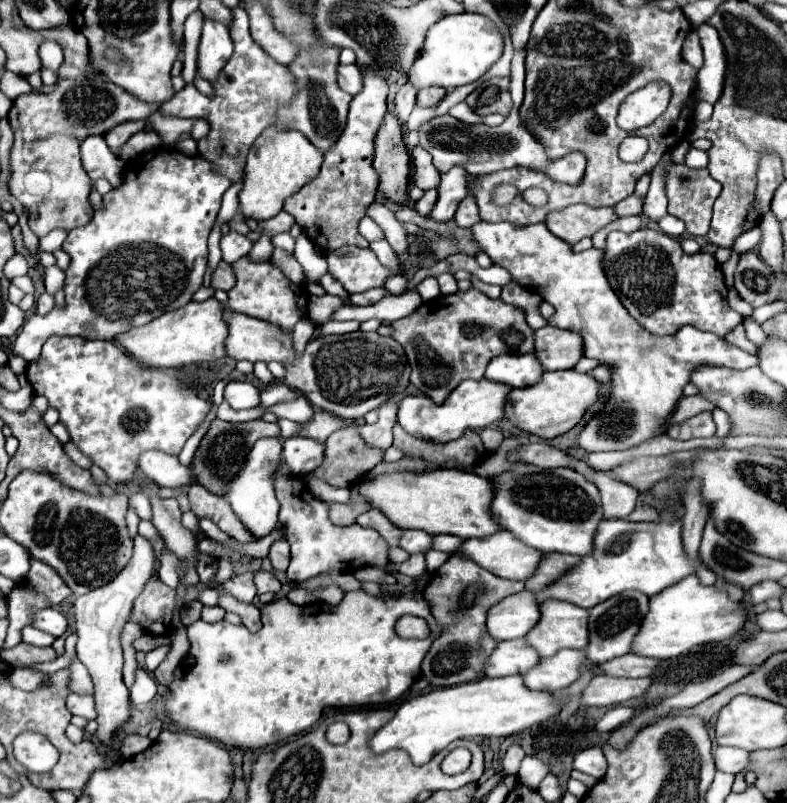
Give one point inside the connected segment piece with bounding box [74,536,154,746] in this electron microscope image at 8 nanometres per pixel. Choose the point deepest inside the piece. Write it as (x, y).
(100, 616)

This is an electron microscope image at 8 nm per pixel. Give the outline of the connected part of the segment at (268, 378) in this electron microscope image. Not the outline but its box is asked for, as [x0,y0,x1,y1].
[253,362,274,385]

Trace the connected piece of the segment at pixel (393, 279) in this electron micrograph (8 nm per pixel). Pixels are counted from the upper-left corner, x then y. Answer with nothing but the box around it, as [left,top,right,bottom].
[384,276,408,294]

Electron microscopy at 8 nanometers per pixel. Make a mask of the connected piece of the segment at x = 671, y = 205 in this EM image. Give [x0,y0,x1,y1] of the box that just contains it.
[666,164,720,236]

